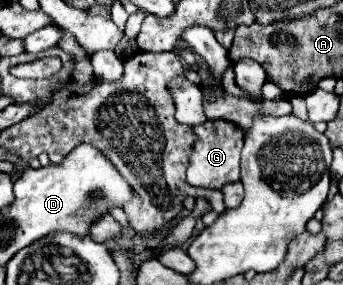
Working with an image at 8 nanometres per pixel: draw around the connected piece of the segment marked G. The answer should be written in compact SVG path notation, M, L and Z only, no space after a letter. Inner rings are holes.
M206 120L194 126L198 140L194 142L188 166L188 182L200 188L222 188L228 182L240 180L240 150L244 144L244 132L226 120Z

